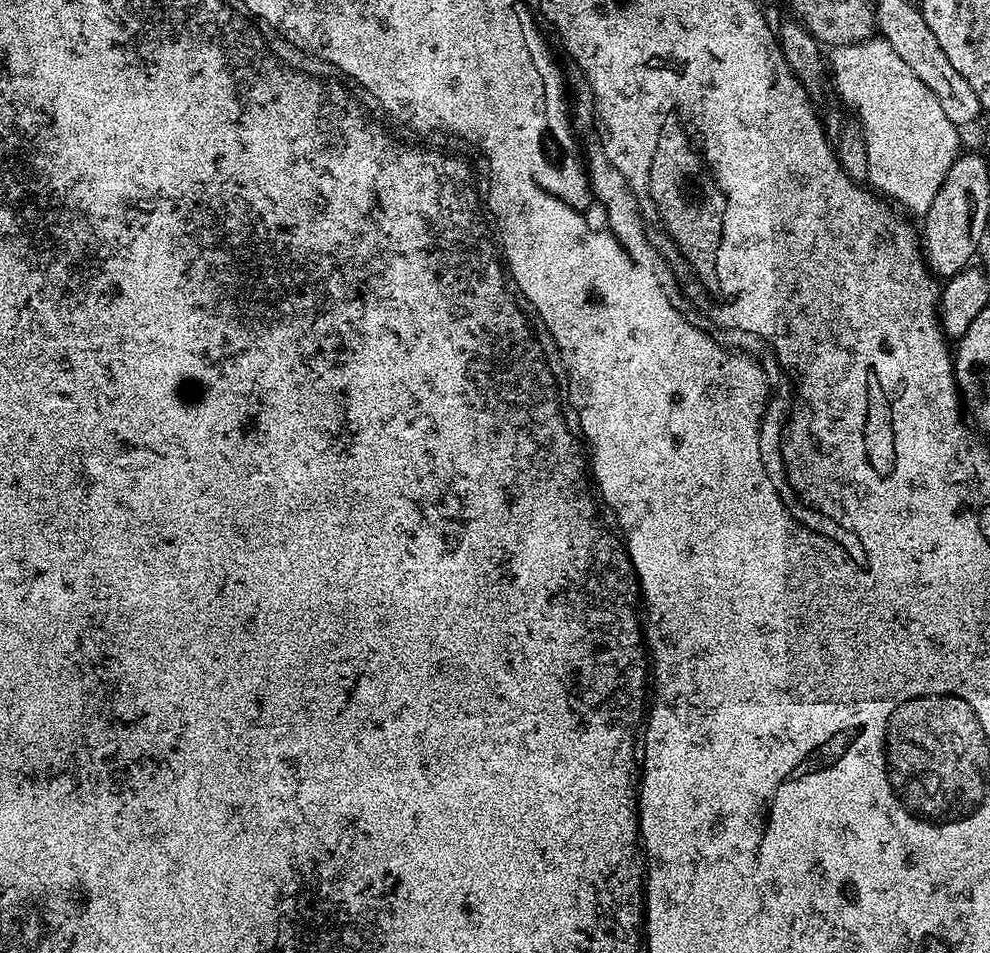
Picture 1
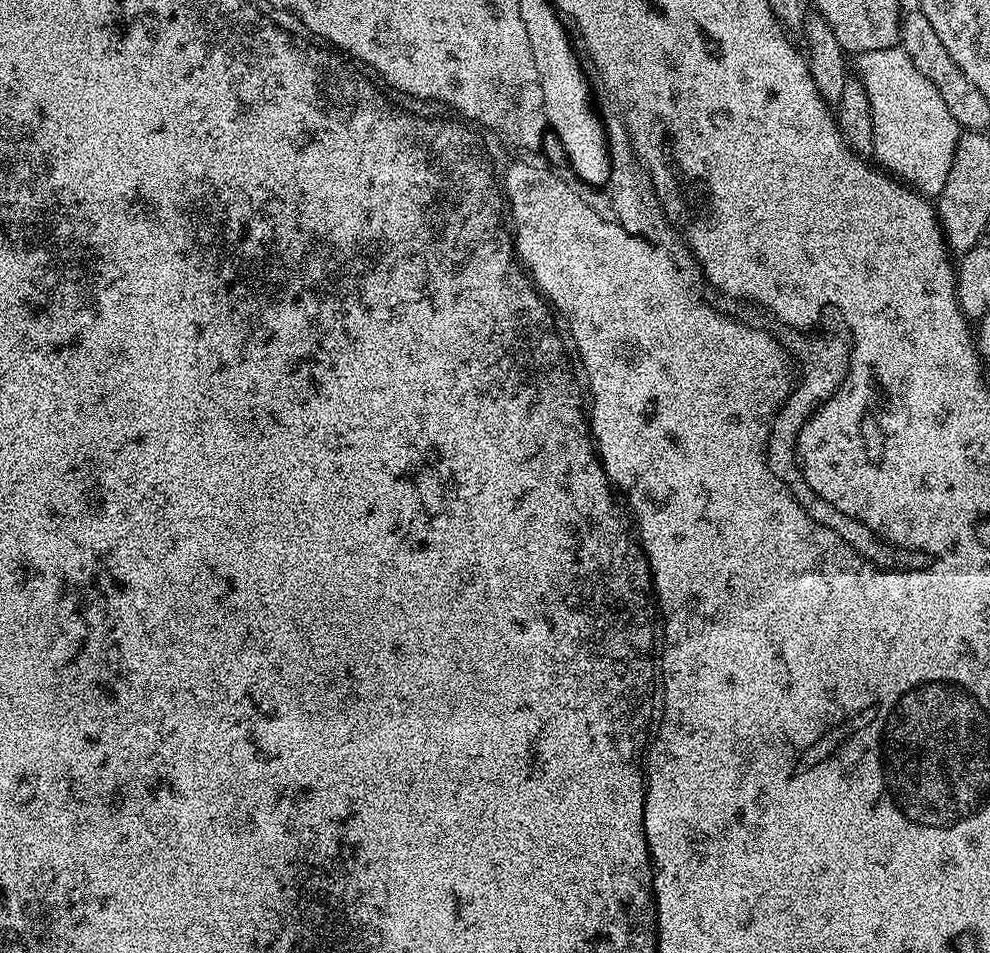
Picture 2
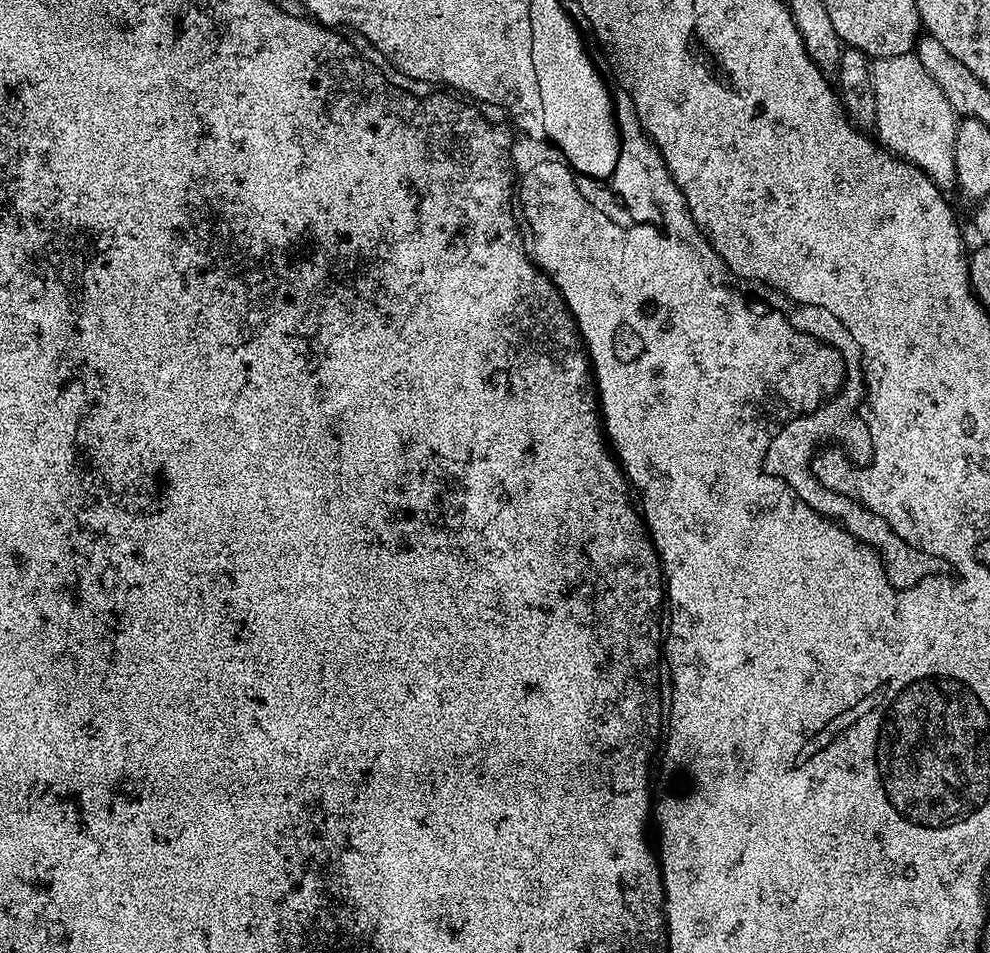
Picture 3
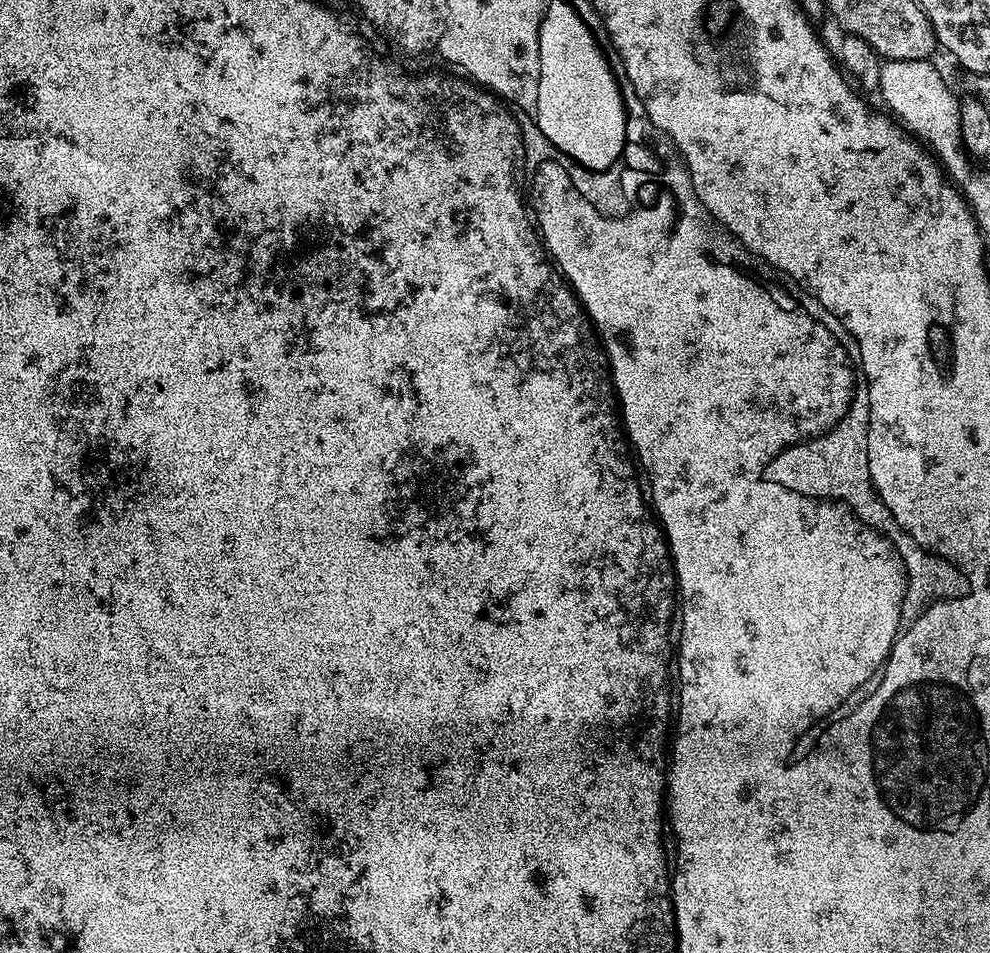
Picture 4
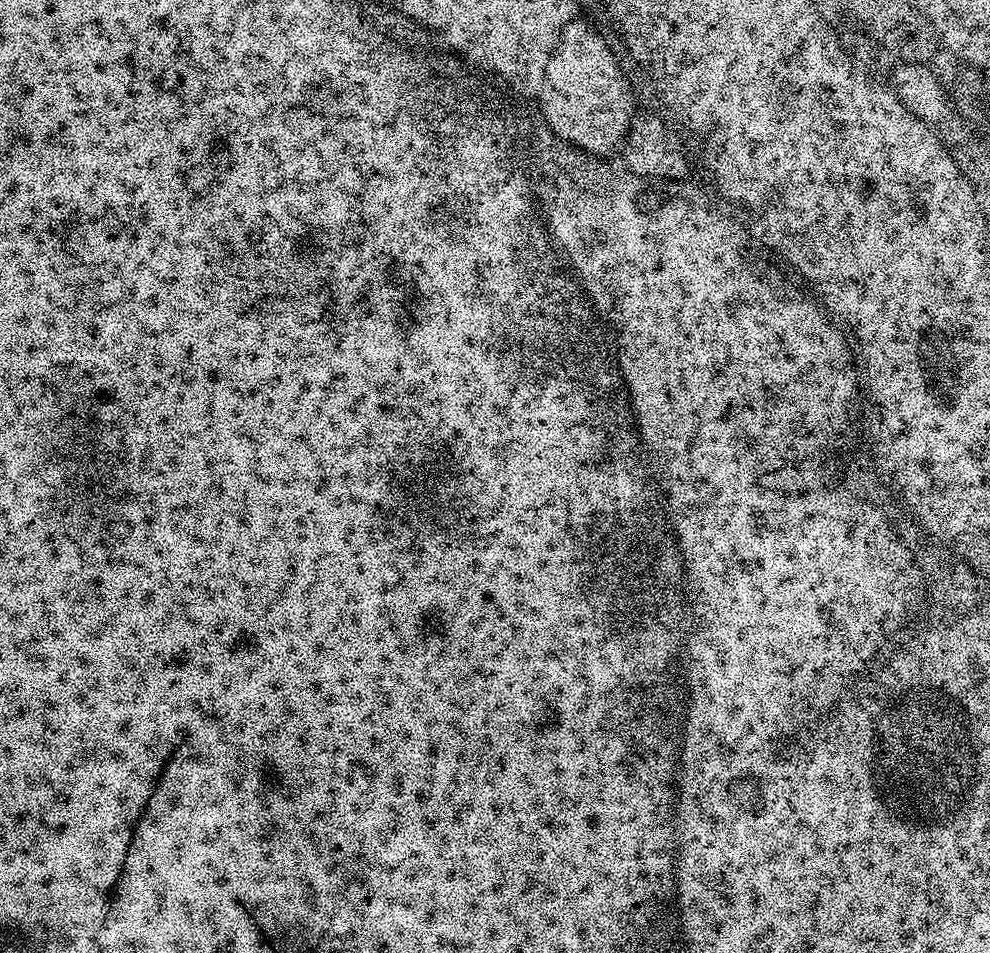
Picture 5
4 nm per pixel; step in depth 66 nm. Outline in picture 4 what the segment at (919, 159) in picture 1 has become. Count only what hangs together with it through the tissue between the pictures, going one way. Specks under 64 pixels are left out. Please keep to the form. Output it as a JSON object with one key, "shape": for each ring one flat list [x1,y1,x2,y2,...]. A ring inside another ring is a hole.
{"shape":[[886,60,881,63,880,86,878,96,888,103,887,111,898,121,905,132,923,142,932,152,940,148,940,124,952,124,952,112,960,111,958,96,948,89,944,76,927,60]]}

